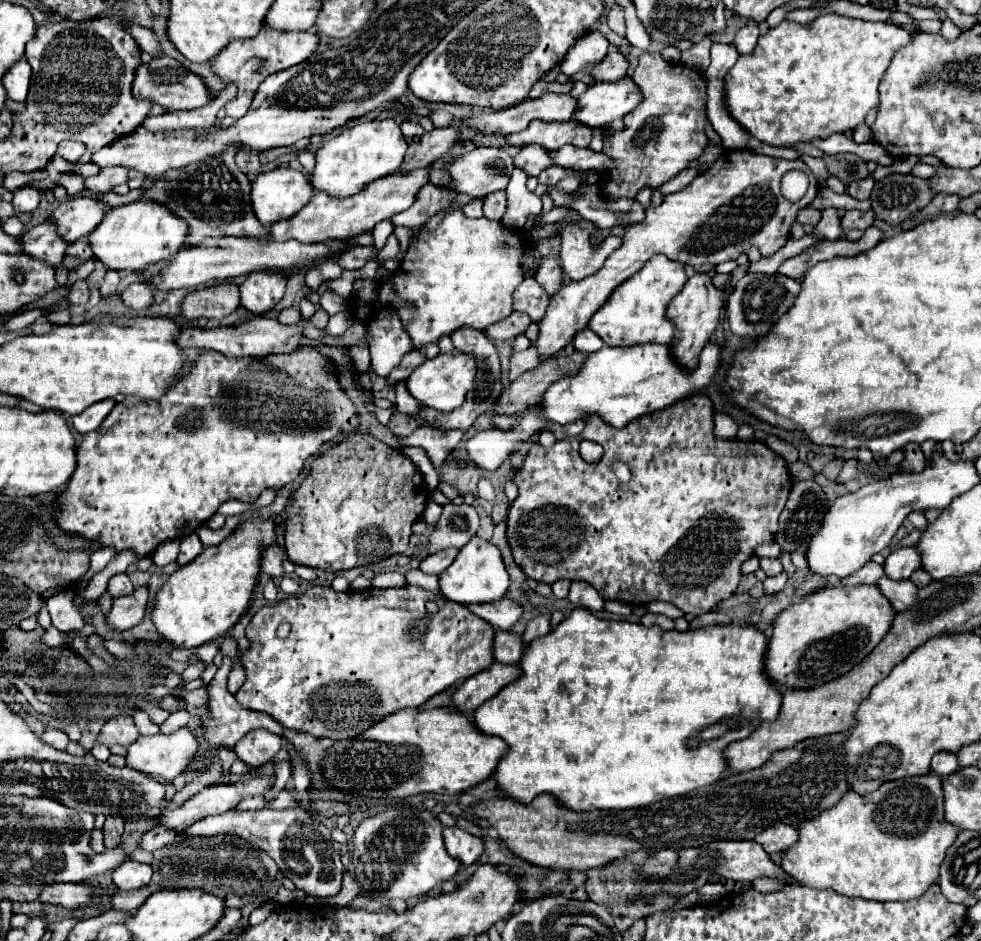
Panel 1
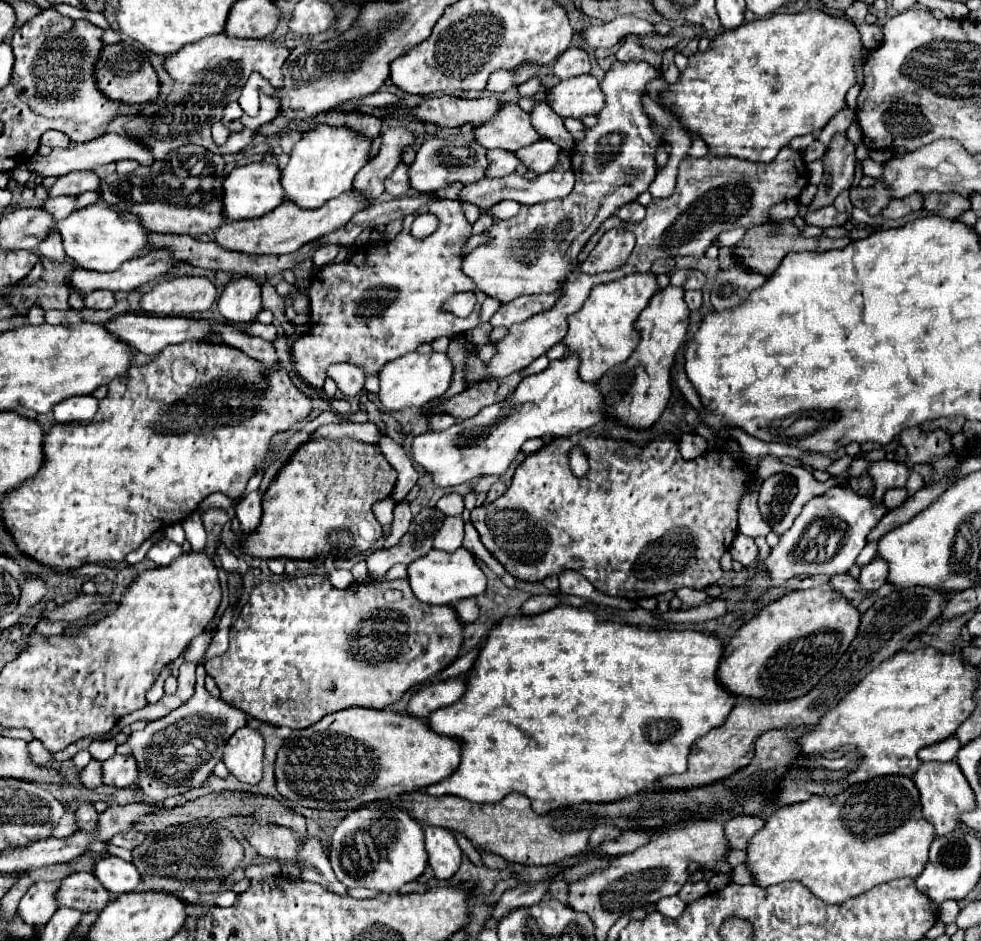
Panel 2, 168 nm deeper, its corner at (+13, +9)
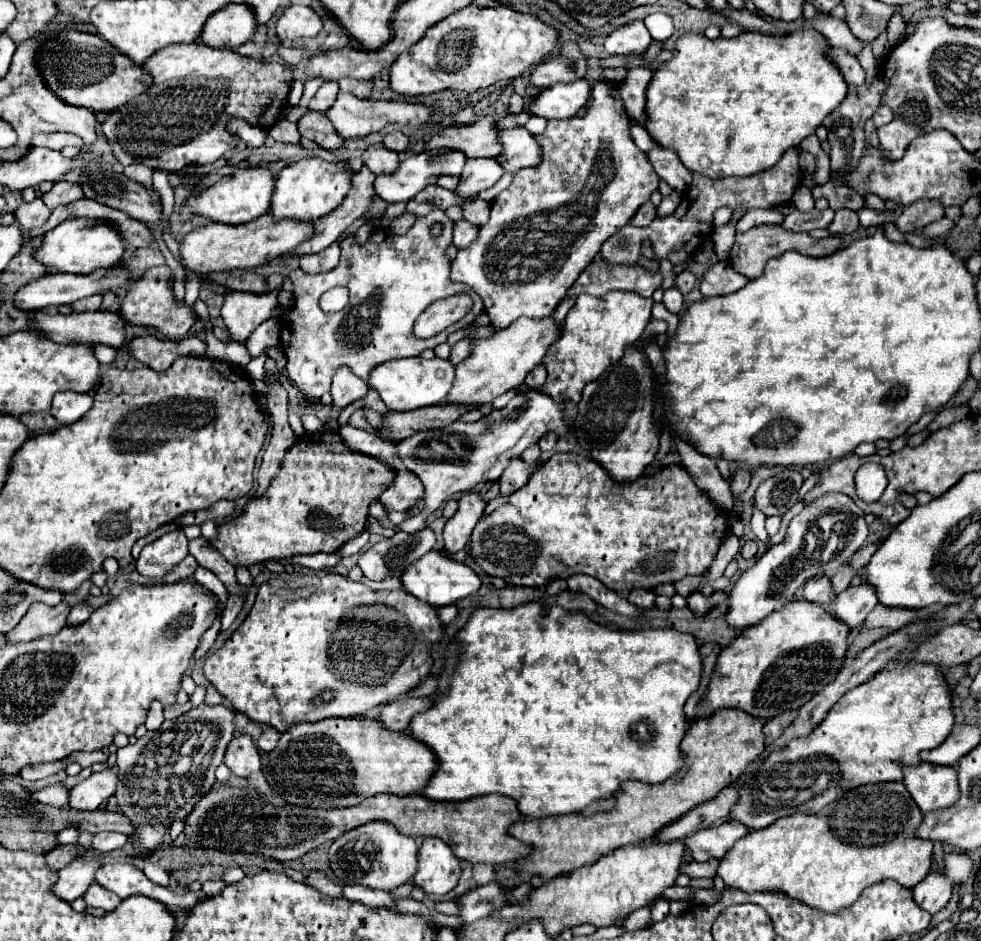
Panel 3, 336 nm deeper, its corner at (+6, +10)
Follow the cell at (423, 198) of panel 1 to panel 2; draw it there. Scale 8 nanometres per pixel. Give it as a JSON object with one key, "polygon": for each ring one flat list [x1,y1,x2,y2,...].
{"polygon":[[399,164,391,176,387,176,385,182,385,192,391,194,393,198,401,198,409,192,409,178,407,178,407,164]]}

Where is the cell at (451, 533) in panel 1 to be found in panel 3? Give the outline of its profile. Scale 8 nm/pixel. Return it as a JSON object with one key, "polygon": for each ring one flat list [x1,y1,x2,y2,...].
{"polygon":[[424,527,416,533,398,531,392,539,384,539,362,553,358,565,362,573,372,581,382,581,392,575,402,575,408,565,418,561,434,547,434,531]]}

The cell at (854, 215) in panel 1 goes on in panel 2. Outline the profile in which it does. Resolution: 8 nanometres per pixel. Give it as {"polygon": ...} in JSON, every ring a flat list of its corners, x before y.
{"polygon":[[825,206,815,212,807,212,803,220,809,226,819,226,819,228,829,228,829,226,843,226,847,222,847,214,841,214,835,210,835,206]]}

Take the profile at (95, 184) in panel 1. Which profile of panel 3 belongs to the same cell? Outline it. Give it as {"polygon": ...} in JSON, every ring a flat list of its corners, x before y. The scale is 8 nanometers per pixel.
{"polygon":[[56,181,54,187,52,187,52,191,48,191,48,193,42,195,44,203,46,203,50,209,54,209,54,207,58,207,58,205,62,205,62,203,74,203,74,201,78,201,78,199,82,199,82,197,84,197,82,185,70,183,70,181]]}

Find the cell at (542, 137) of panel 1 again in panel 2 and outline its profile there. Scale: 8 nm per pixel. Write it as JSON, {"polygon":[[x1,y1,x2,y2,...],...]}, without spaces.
{"polygon":[[511,102,503,104,503,110,499,110,495,118,489,118,487,122,483,122,483,126,475,126,473,136,475,142,479,142,487,150,517,150,541,138,533,130,529,114]]}

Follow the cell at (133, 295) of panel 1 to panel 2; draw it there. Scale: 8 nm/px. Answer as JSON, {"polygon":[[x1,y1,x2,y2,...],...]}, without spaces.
{"polygon":[[95,290,83,298,83,304,85,308,93,308,93,310,109,310,113,308,115,298,109,290]]}

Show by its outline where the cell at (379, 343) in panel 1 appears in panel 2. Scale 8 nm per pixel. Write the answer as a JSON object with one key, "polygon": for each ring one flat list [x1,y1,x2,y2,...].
{"polygon":[[335,364,333,368,327,370,327,376,337,384,337,388,347,396,357,396,363,390,363,370,351,364]]}

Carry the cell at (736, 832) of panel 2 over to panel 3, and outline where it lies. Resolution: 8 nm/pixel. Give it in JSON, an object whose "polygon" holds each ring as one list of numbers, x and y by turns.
{"polygon":[[724,821,702,829,690,837,684,837,688,849,692,851,694,861,708,861,712,857,722,859,738,839,742,839,750,829,740,821]]}

